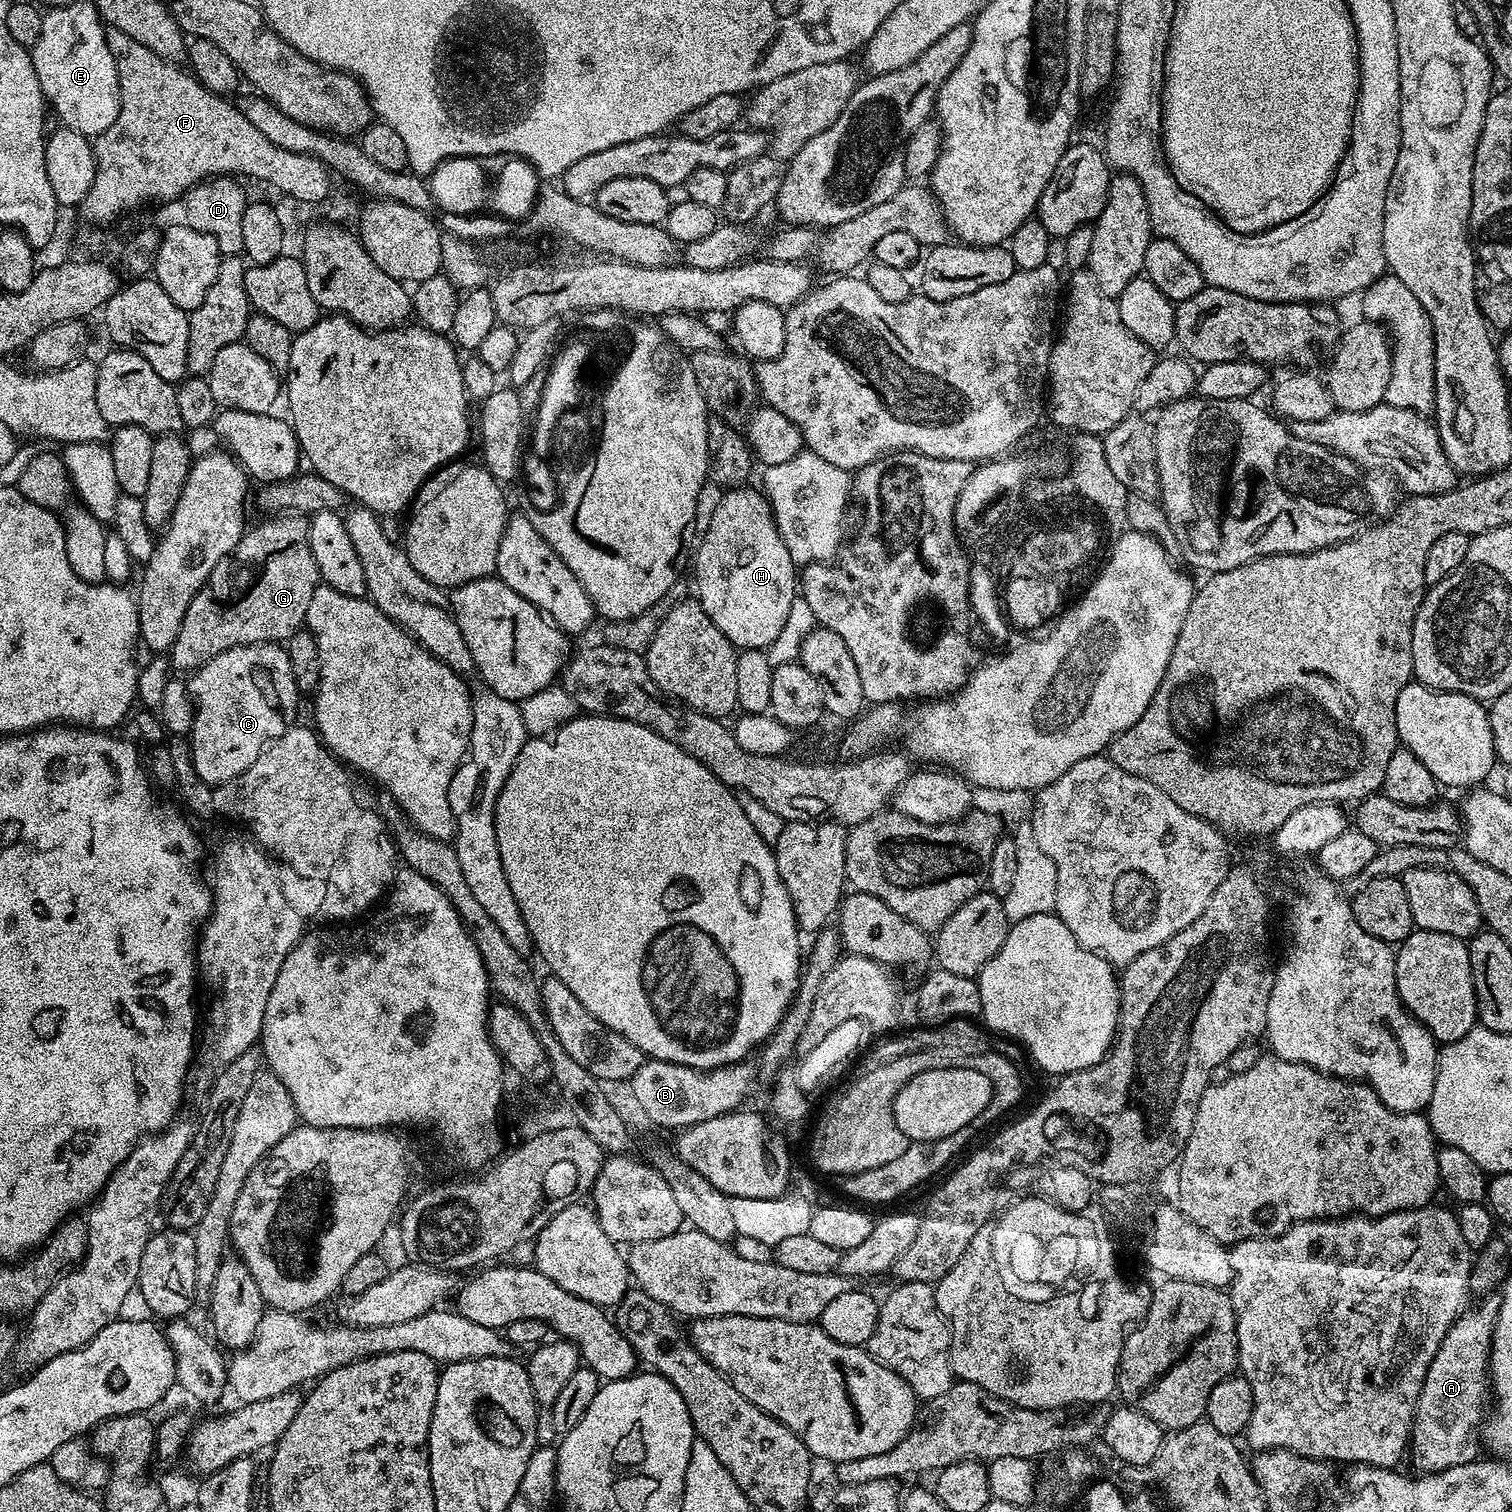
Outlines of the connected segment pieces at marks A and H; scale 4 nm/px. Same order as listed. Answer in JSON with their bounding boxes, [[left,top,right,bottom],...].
[[1410,1294,1500,1474],[696,486,794,649]]

